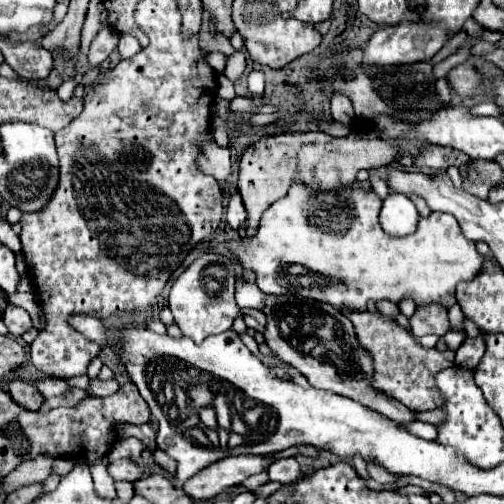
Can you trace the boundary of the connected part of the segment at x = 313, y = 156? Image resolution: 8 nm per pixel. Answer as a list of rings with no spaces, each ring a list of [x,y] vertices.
[[[320,131],[262,137],[254,145],[250,145],[240,159],[238,189],[248,211],[248,221],[242,233],[246,237],[256,233],[262,213],[274,201],[278,201],[288,193],[292,181],[308,183],[308,187],[312,189],[346,187],[356,181],[356,173],[360,169],[376,169],[388,165],[394,161],[396,153],[398,153],[398,145],[392,145],[390,141],[382,141],[372,131],[352,131],[350,135],[340,139]]]

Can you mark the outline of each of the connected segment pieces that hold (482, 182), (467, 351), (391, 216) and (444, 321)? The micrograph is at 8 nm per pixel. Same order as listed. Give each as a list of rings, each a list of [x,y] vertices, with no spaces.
[[[472,161],[468,179],[464,181],[462,189],[474,193],[478,199],[486,199],[490,189],[500,181],[500,165],[496,161]]]
[[[480,333],[478,337],[468,337],[462,343],[462,347],[456,351],[456,365],[474,371],[474,367],[480,363],[480,359],[484,355],[484,349],[486,349],[484,345],[486,345],[484,333]]]
[[[390,193],[380,211],[380,225],[386,233],[404,237],[412,235],[418,225],[418,211],[414,203],[402,193]]]
[[[430,303],[430,305],[418,305],[414,315],[408,319],[410,321],[410,331],[416,337],[422,335],[446,335],[450,331],[450,321],[448,321],[448,307],[440,303]]]

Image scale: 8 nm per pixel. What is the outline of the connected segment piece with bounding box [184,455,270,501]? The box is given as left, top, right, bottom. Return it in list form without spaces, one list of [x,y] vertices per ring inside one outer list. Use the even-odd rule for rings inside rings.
[[[238,455],[238,457],[226,457],[214,465],[204,467],[204,471],[198,471],[198,475],[190,477],[184,483],[186,495],[206,501],[218,497],[226,487],[242,483],[246,477],[264,471],[266,463],[270,463],[270,457],[258,457],[258,455]]]

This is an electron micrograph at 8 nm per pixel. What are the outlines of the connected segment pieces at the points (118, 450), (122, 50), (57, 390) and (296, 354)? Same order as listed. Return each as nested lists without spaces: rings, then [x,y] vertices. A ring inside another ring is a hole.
[[[126,437],[126,439],[120,439],[112,451],[108,453],[108,461],[116,461],[116,459],[132,459],[136,463],[140,463],[140,453],[142,453],[144,445],[140,443],[140,439],[134,439],[134,437]]]
[[[120,35],[120,43],[118,43],[118,53],[122,59],[130,59],[132,55],[136,55],[140,51],[140,43],[132,37],[132,35]]]
[[[40,377],[36,381],[36,387],[44,397],[54,397],[54,395],[60,395],[68,389],[66,381],[60,381],[60,379],[54,379],[54,377]]]
[[[280,295],[276,301],[264,301],[262,313],[266,315],[264,339],[266,345],[278,355],[284,363],[298,369],[312,387],[326,389],[336,395],[358,401],[396,423],[412,423],[416,421],[416,413],[404,407],[400,401],[382,395],[370,387],[372,381],[372,359],[360,347],[354,327],[348,317],[342,315],[340,309],[314,303],[314,299],[306,299],[300,295]]]

